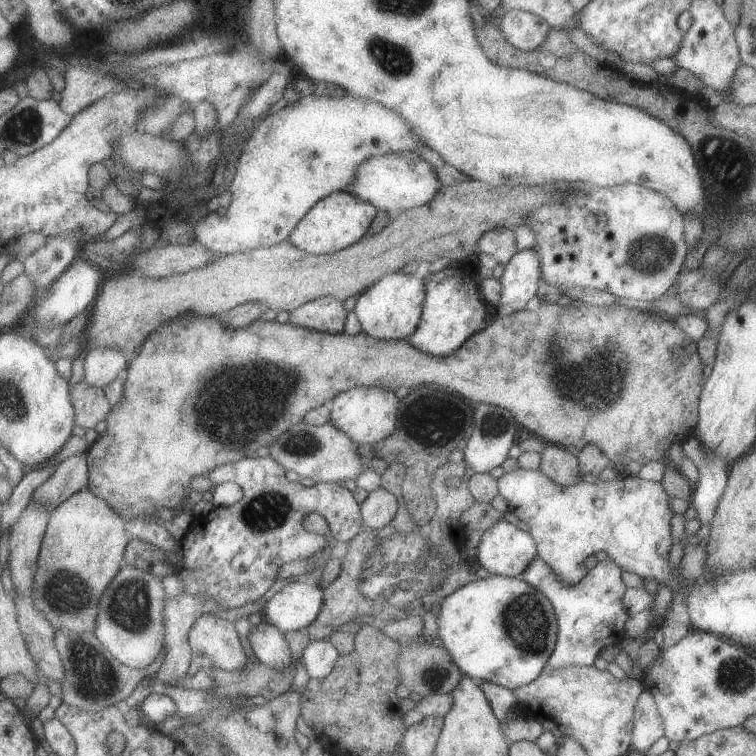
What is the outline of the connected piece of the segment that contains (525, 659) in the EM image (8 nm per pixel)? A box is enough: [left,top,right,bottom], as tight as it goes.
[437,574,558,691]

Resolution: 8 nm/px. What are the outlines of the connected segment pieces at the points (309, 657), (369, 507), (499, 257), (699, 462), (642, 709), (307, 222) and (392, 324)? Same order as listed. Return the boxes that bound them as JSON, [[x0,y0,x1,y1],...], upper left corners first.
[[302,639,340,679],[362,489,401,529],[479,227,518,266],[679,434,727,525],[629,690,664,753],[289,191,379,255],[353,270,427,341]]

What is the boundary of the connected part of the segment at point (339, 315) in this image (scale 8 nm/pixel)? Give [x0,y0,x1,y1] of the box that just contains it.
[289,296,347,333]

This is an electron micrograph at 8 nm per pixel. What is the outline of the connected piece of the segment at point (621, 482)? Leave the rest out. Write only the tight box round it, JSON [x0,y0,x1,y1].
[498,469,684,593]

